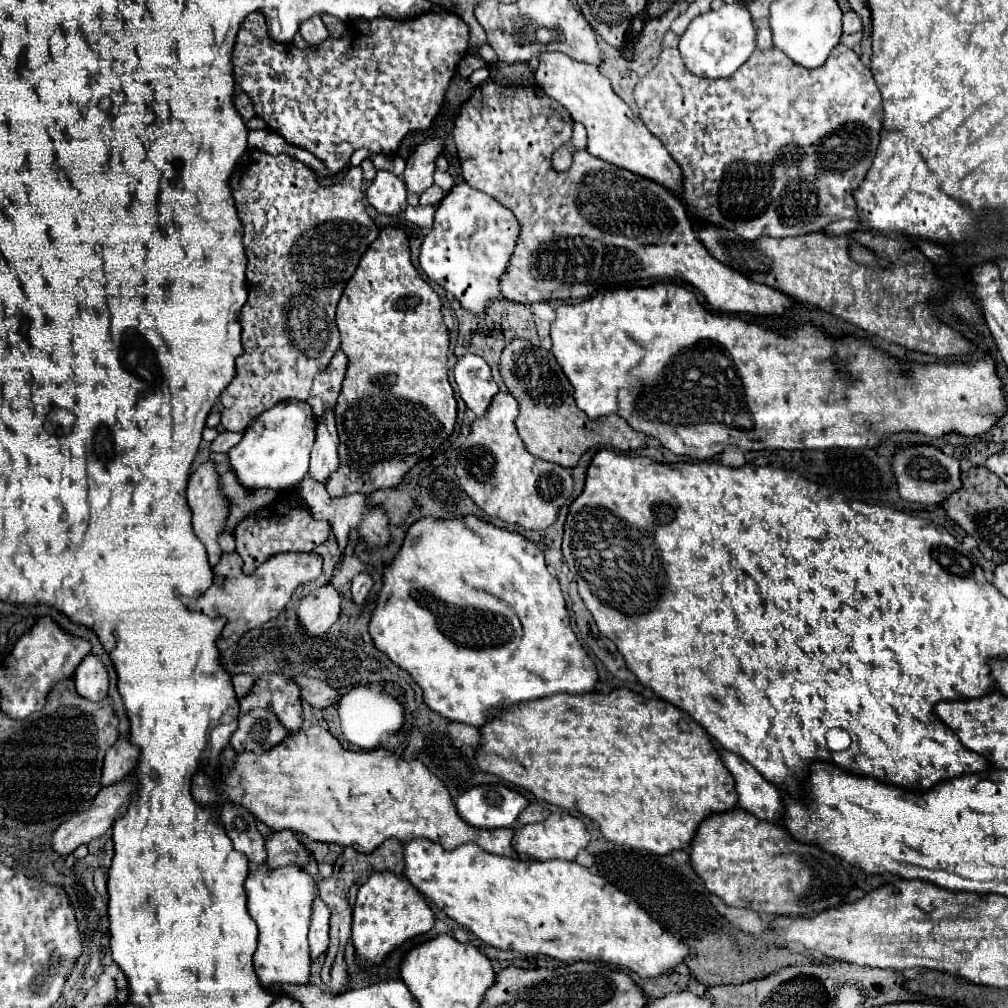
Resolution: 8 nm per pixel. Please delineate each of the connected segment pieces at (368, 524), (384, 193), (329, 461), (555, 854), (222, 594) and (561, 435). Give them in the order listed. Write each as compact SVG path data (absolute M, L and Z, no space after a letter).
M306 476L300 486L296 488L296 492L300 494L300 498L308 504L308 510L312 512L314 520L328 520L332 526L332 532L340 544L340 548L344 550L348 544L348 532L356 530L360 540L364 538L364 542L368 546L384 546L390 542L390 532L388 532L388 518L384 514L384 510L380 510L378 506L368 506L364 504L364 494L348 494L342 498L330 498L330 494L326 492L324 486L316 486L316 482L312 482L310 476Z
M380 170L366 190L368 202L382 214L400 214L406 210L406 196L408 192L404 190L402 178L386 170Z
M326 412L316 428L316 442L310 458L310 476L316 482L326 484L328 478L338 470L338 434L334 424L334 414Z
M550 814L544 822L538 824L526 824L518 830L514 830L512 838L512 848L518 854L530 856L534 860L574 860L576 854L586 848L590 842L590 834L586 832L584 824L580 818L570 816L570 814Z
M236 552L230 554L222 554L220 562L212 568L214 572L214 582L212 586L194 602L188 604L190 610L202 612L210 618L226 618L226 626L222 628L222 642L226 646L232 646L238 642L238 638L242 638L242 634L246 634L248 630L254 630L256 626L262 626L264 622L276 618L276 614L280 614L284 610L284 606L288 604L292 592L296 590L296 586L316 580L322 572L322 558L314 552L304 552L304 554L276 554L272 556L268 562L260 564L256 568L254 574L244 574L242 572L242 558Z
M512 338L504 346L500 356L500 374L508 392L518 400L520 414L516 418L516 430L530 454L564 468L572 468L578 464L582 454L594 446L614 448L620 452L642 448L644 434L632 430L618 414L590 420L582 410L578 410L572 396L574 388L552 352L542 350L530 340Z

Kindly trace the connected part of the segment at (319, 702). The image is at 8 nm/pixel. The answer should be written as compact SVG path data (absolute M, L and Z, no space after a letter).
M296 676L294 682L300 686L300 698L308 702L312 708L328 708L336 700L338 692L322 680L308 678L308 676Z

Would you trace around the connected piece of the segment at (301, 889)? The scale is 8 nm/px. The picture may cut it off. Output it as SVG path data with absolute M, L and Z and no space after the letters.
M266 864L252 870L244 882L246 896L248 896L248 914L258 926L258 948L254 952L254 968L258 972L258 978L264 986L270 986L272 982L284 984L308 984L310 980L310 952L308 952L308 928L310 928L310 916L314 900L318 898L318 884L300 866L284 866L278 870L270 870Z

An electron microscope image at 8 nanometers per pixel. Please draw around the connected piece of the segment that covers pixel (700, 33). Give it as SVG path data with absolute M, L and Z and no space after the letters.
M724 4L720 10L710 10L696 16L680 36L678 50L686 68L700 78L728 78L736 72L756 48L756 28L748 10L740 4Z

